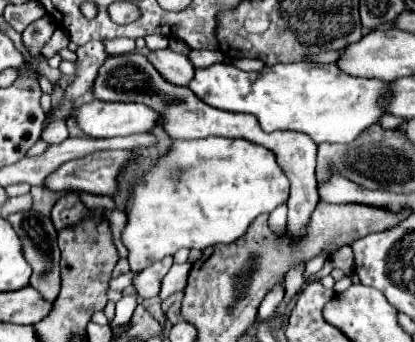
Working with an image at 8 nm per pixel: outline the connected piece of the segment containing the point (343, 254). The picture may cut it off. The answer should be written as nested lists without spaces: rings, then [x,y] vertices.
[[[344,246],[328,258],[323,268],[316,274],[312,275],[310,279],[322,278],[329,275],[333,269],[338,268],[349,275],[354,268],[354,255],[351,246]]]

